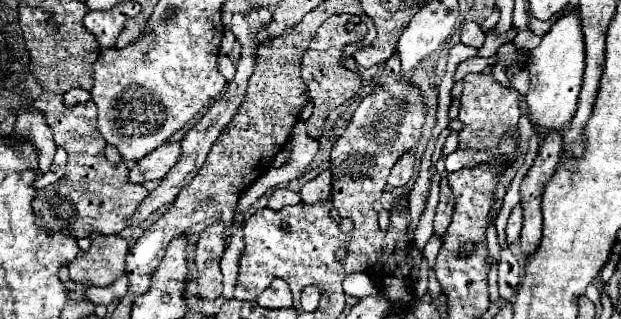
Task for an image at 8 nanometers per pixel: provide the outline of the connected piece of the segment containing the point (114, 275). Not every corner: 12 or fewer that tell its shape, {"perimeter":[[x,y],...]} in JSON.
{"perimeter":[[98,235],[68,263],[70,281],[106,287],[124,275],[128,241]]}

